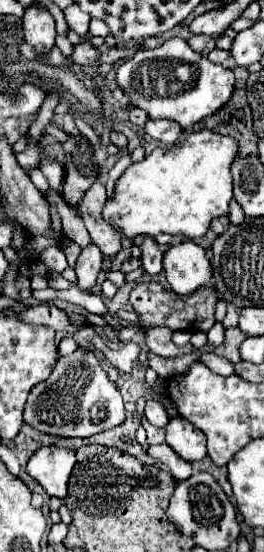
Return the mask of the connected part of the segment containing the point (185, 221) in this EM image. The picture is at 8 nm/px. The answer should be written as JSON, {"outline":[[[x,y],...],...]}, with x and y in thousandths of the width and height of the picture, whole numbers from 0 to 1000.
{"outline":[[[792,234],[708,245],[648,270],[595,266],[542,292],[496,295],[436,328],[428,357],[390,371],[390,397],[489,437],[602,422],[686,422],[746,433],[784,418],[807,393],[860,389],[883,357],[867,303],[890,284],[898,259]]]}

